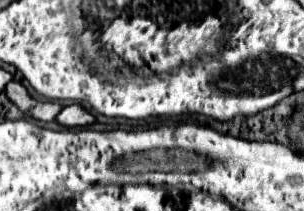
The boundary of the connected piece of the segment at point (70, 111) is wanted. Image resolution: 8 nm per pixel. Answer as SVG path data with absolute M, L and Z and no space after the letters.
M73 104L73 106L67 106L59 112L57 116L57 122L67 126L67 128L75 128L75 126L89 126L95 122L95 116L91 112L87 112L85 108L81 108L79 104Z

